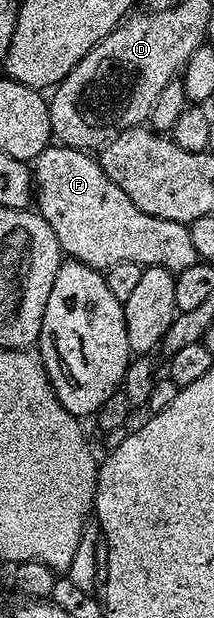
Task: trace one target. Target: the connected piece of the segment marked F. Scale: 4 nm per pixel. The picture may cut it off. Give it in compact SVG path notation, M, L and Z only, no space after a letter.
M49 146L44 149L41 156L37 156L34 161L34 200L38 205L38 211L40 216L50 226L50 230L54 230L54 234L58 238L60 243L60 251L65 257L78 260L82 264L88 264L90 267L97 270L107 270L110 266L114 266L120 260L126 262L134 262L141 266L151 266L153 268L165 268L167 272L173 274L186 270L186 266L197 263L198 257L194 250L194 242L192 241L191 231L185 225L178 222L170 222L169 220L163 220L162 218L154 218L150 214L146 214L142 210L138 210L138 206L134 206L134 202L130 202L128 195L120 189L114 181L109 178L102 169L100 169L99 163L95 159L92 160L87 151L78 148L65 148L63 146Z

